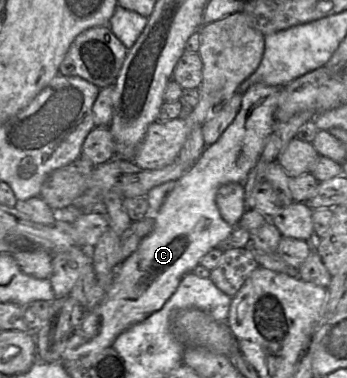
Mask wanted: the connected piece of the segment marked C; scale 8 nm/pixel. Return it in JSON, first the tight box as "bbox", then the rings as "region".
{"bbox":[60,83,280,362],"region":[[[257,83],[242,94],[241,107],[233,122],[216,142],[206,146],[195,164],[176,181],[175,187],[167,195],[159,210],[153,213],[155,222],[153,231],[141,239],[137,249],[116,269],[113,281],[102,301],[90,310],[66,341],[60,362],[78,359],[112,347],[113,342],[122,332],[160,310],[174,293],[183,276],[191,272],[208,251],[215,248],[233,232],[235,227],[221,217],[215,201],[216,193],[218,188],[225,183],[244,183],[255,168],[276,123],[274,111],[280,87]]]}

